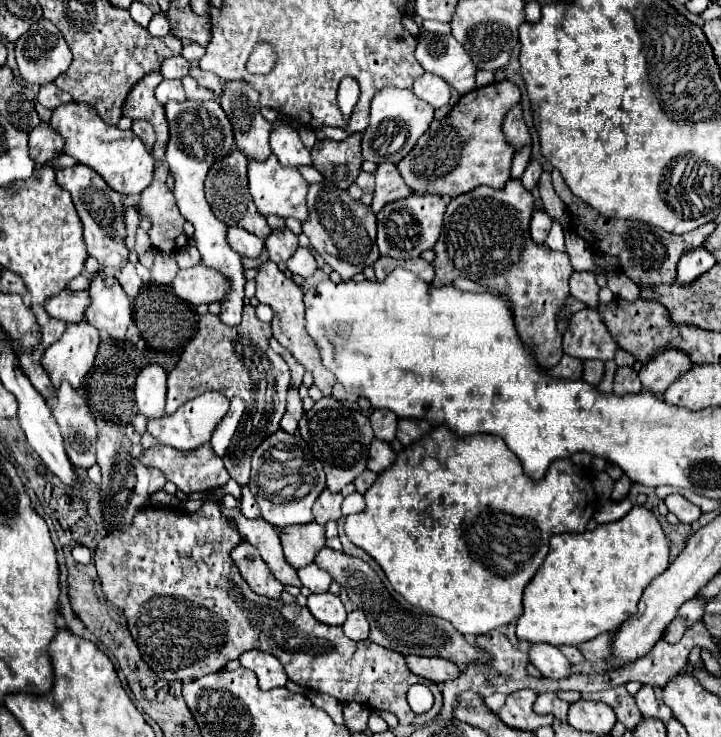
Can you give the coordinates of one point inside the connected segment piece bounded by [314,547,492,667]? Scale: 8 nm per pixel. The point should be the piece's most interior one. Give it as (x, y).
(409, 632)

